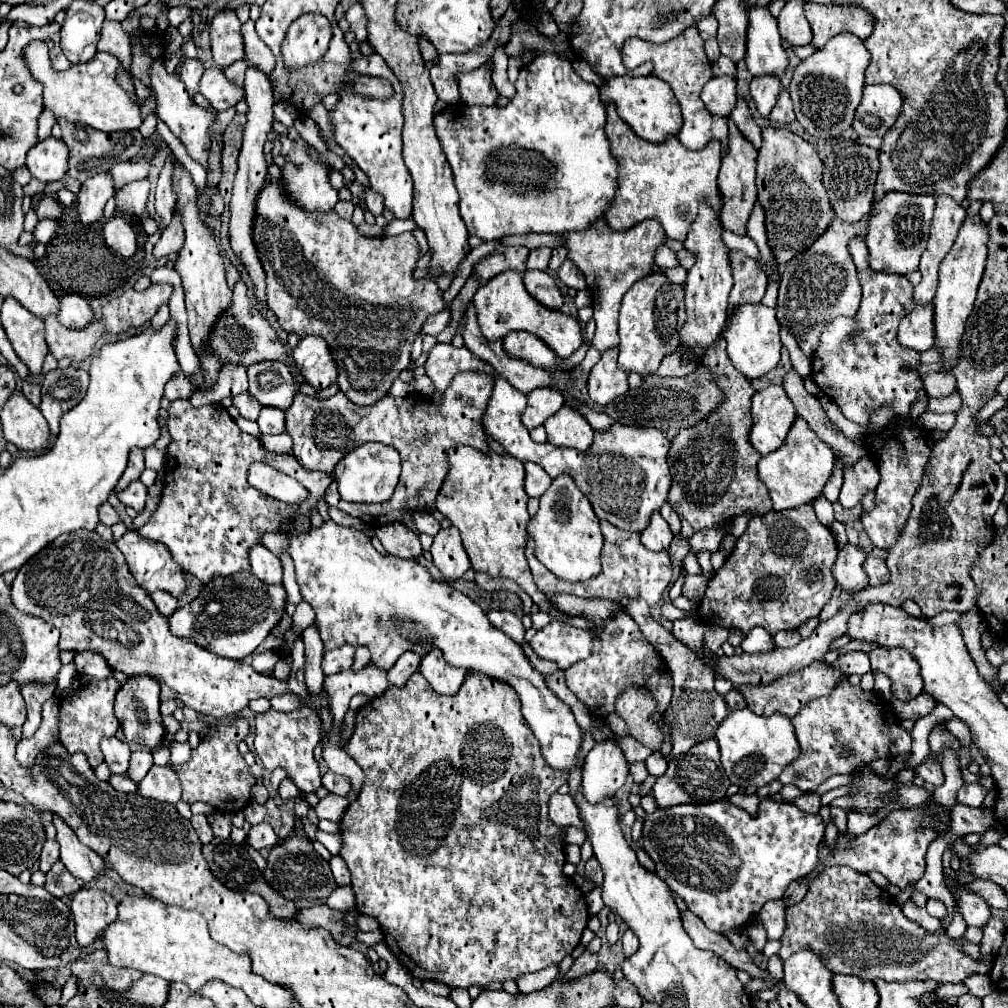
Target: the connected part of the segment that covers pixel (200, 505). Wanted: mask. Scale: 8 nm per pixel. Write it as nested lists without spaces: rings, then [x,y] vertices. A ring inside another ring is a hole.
[[[185,399],[171,401],[167,425],[171,441],[165,459],[163,495],[139,533],[167,545],[173,559],[201,583],[249,571],[249,549],[259,545],[265,533],[279,533],[297,513],[309,515],[317,509],[319,499],[325,497],[325,489],[331,483],[331,477],[325,473],[303,469],[291,453],[267,451],[257,437],[237,427],[221,405],[195,409]],[[257,461],[295,477],[311,491],[309,503],[291,507],[253,489],[247,483],[247,475],[249,465]]]

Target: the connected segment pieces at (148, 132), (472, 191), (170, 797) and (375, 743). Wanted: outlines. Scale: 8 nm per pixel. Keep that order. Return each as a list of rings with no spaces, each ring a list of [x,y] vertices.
[[[149,114],[145,119],[143,119],[142,125],[139,128],[140,133],[145,138],[149,138],[156,131],[157,125],[157,116],[156,114]]]
[[[541,53],[537,55],[531,65],[525,65],[519,71],[517,79],[517,95],[509,101],[507,107],[493,106],[468,106],[459,107],[448,106],[443,112],[434,116],[434,127],[437,137],[441,141],[443,153],[449,159],[449,165],[453,169],[455,177],[455,187],[459,191],[459,209],[461,209],[461,219],[469,231],[469,235],[477,235],[483,241],[491,239],[501,239],[505,235],[527,235],[527,233],[571,233],[571,231],[585,231],[591,229],[593,223],[605,215],[605,209],[613,203],[615,191],[617,191],[617,181],[619,181],[619,169],[617,169],[617,159],[613,157],[609,149],[609,139],[605,135],[605,105],[599,99],[599,89],[593,83],[583,81],[571,67],[571,61],[557,55],[557,53]]]
[[[153,765],[149,769],[149,773],[143,777],[143,781],[139,783],[137,791],[143,797],[167,801],[167,803],[173,803],[173,805],[181,799],[181,785],[179,785],[177,773],[169,765],[165,765],[165,767]]]
[[[417,671],[413,673],[413,677],[409,677],[409,683],[403,689],[395,689],[393,685],[389,685],[381,697],[371,699],[363,705],[363,711],[357,711],[355,731],[345,749],[349,757],[353,757],[363,769],[365,779],[361,793],[347,807],[341,819],[343,847],[339,855],[351,871],[351,887],[355,891],[357,911],[371,915],[381,923],[387,947],[413,977],[421,981],[439,981],[447,987],[457,989],[487,987],[493,981],[517,981],[525,973],[535,973],[553,963],[561,963],[561,959],[579,945],[583,929],[589,921],[589,911],[581,889],[563,873],[565,829],[553,825],[547,815],[549,797],[563,783],[567,783],[567,775],[561,771],[553,771],[549,769],[549,765],[545,765],[539,743],[521,715],[521,703],[513,687],[479,673],[467,673],[461,689],[450,697],[435,692],[429,681],[425,681]]]

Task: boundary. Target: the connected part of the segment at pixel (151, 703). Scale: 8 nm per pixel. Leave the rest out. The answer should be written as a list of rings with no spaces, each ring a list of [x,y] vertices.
[[[129,677],[115,697],[115,715],[123,727],[127,743],[137,743],[147,749],[159,749],[165,737],[163,717],[159,711],[159,683],[151,677]]]

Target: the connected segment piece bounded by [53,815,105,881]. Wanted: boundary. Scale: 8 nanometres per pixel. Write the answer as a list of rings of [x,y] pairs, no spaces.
[[[53,815],[53,825],[57,829],[57,841],[61,845],[61,863],[75,877],[79,877],[83,881],[91,881],[93,877],[101,875],[105,871],[105,861],[95,851],[91,851],[89,847],[79,843],[73,829],[65,827],[61,817]]]

